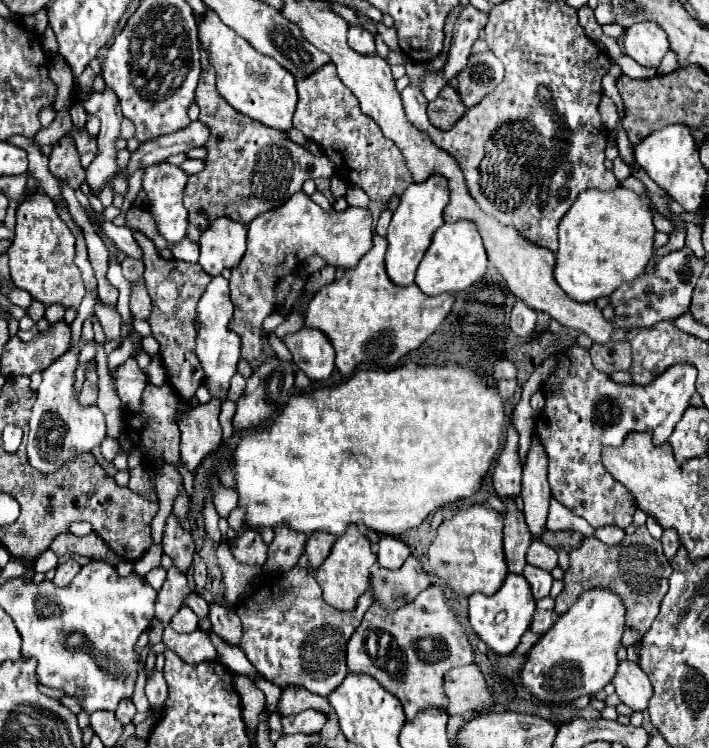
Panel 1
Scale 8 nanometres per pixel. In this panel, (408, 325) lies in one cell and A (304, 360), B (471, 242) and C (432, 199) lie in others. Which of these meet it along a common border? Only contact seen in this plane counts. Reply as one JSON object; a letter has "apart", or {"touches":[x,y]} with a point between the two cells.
{"A":{"touches":[329,339]},"B":{"touches":[431,295]},"C":{"touches":[387,272]}}

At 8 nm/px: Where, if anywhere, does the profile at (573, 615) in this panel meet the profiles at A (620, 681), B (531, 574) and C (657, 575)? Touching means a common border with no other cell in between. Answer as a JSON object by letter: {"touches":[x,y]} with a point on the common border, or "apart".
{"A":{"touches":[615,671]},"B":"apart","C":{"touches":[613,593]}}

